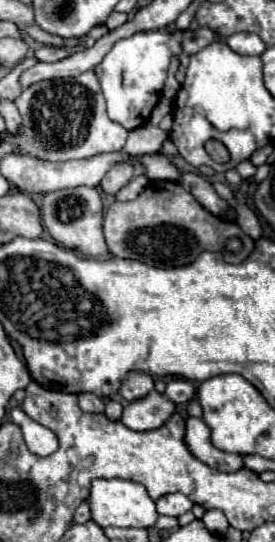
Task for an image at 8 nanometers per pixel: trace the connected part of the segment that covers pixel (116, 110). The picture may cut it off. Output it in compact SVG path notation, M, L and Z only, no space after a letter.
M199 27L195 35L191 35L191 31L185 31L185 33L183 31L173 31L173 33L141 31L141 33L135 33L133 37L117 41L113 49L103 57L103 61L93 69L101 83L103 97L107 101L109 119L123 125L129 131L145 125L149 121L153 107L159 101L163 83L167 79L171 57L183 51L183 43L185 43L185 53L193 55L215 39L217 35L211 29Z

